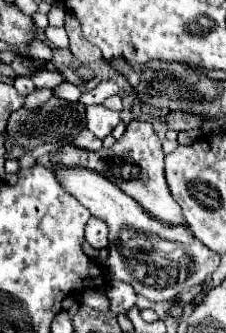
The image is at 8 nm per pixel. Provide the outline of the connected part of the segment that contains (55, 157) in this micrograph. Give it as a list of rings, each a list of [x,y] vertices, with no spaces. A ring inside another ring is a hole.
[[[133,120],[127,124],[125,134],[111,146],[111,148],[101,148],[97,152],[85,150],[85,148],[77,148],[77,146],[61,146],[53,152],[49,152],[51,162],[59,162],[63,166],[81,166],[87,168],[91,172],[101,174],[103,178],[107,178],[109,182],[115,180],[115,184],[129,194],[131,198],[135,198],[137,202],[141,202],[141,206],[155,216],[157,220],[169,222],[169,224],[183,224],[187,226],[179,204],[171,198],[165,176],[163,176],[163,150],[161,150],[161,142],[153,132],[153,124],[151,122],[143,122]]]

